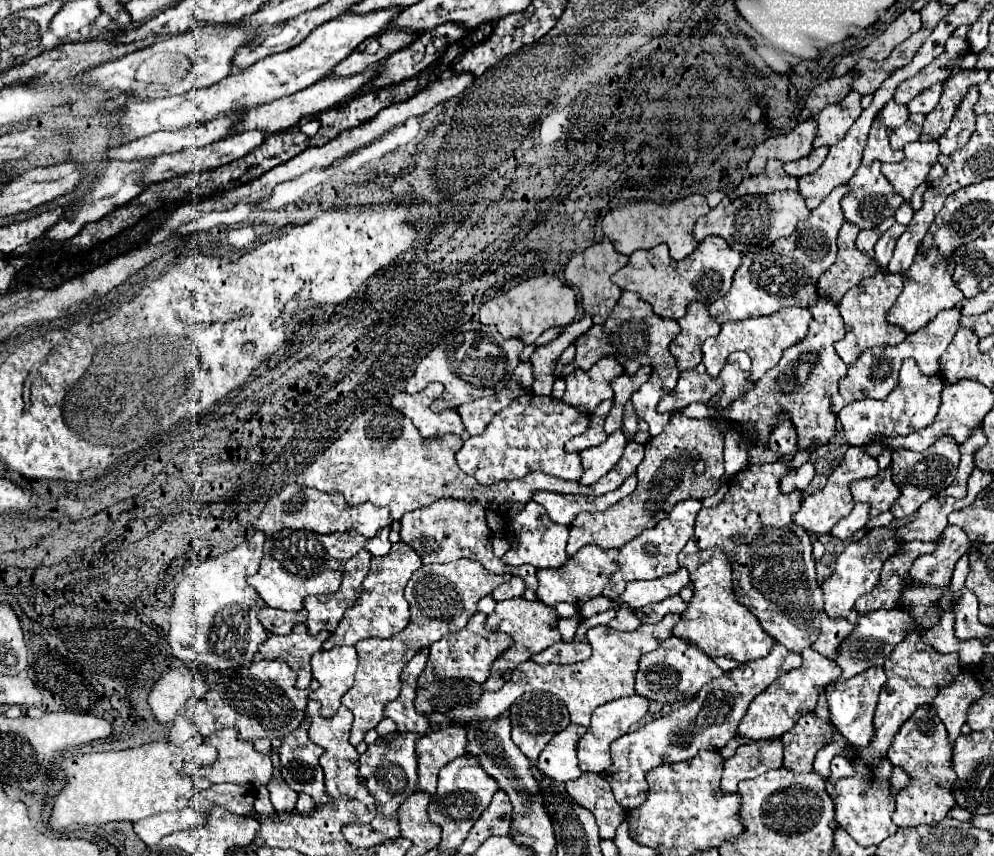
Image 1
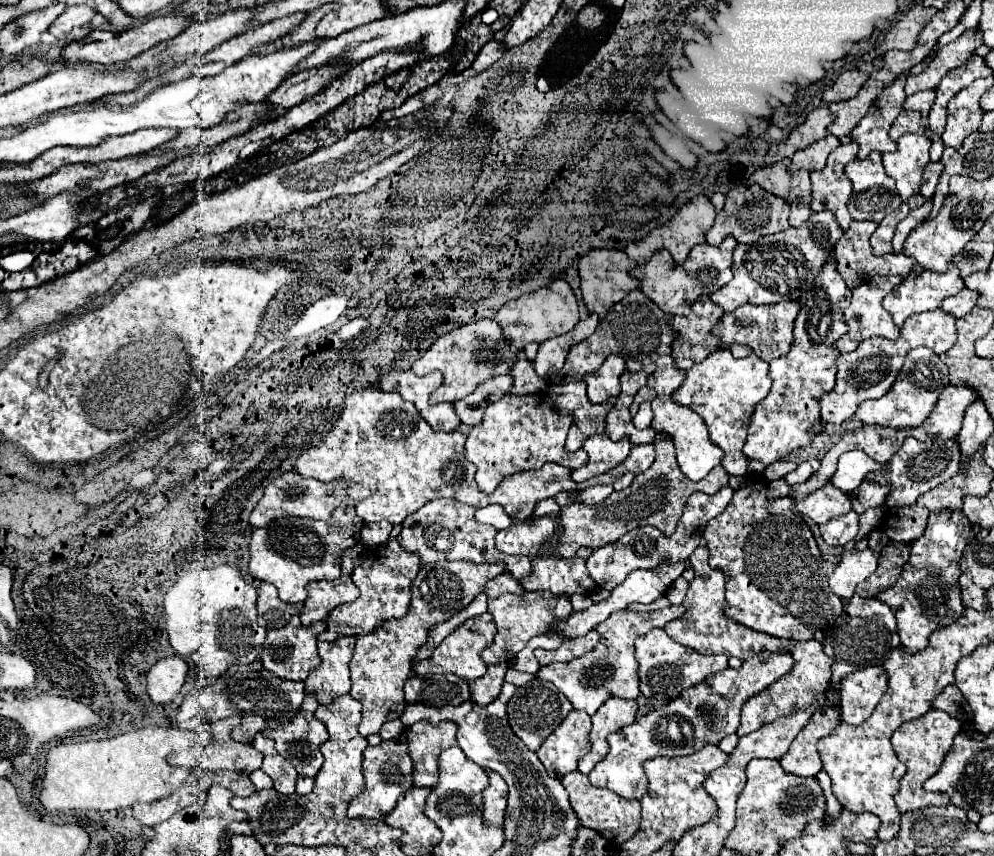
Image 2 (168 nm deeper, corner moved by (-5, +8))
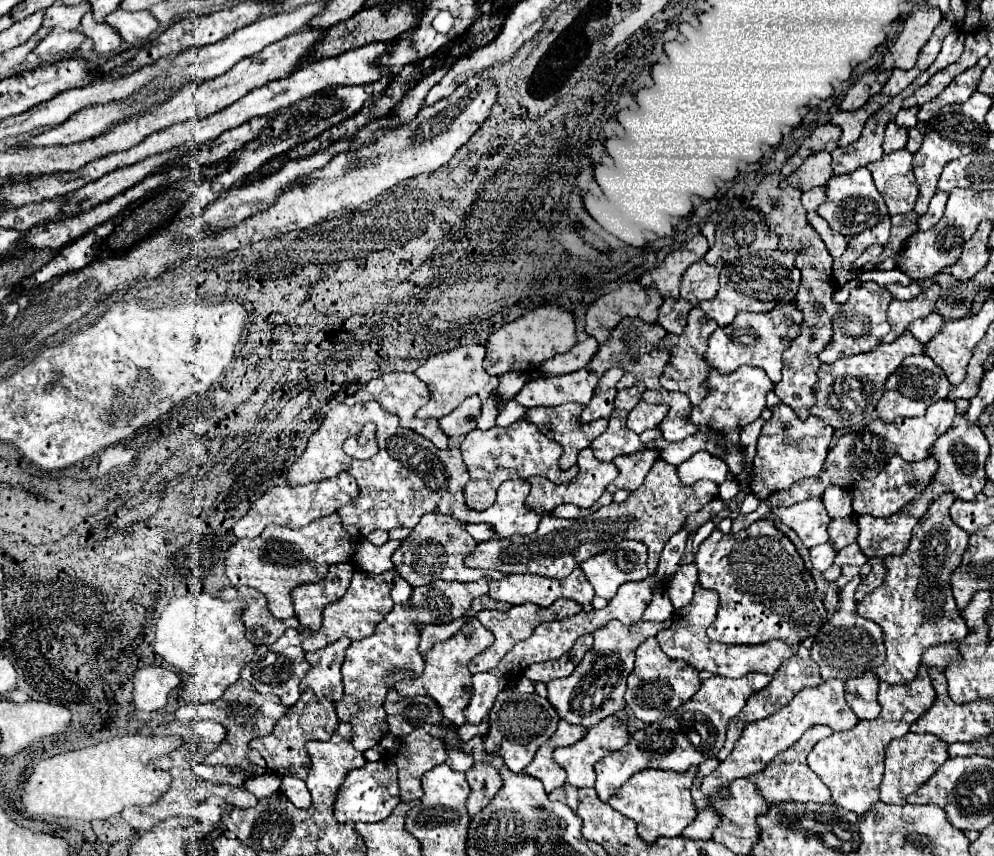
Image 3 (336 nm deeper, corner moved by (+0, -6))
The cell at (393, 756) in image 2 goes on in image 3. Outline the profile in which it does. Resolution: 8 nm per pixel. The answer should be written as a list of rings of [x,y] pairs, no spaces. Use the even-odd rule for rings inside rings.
[[[382,758],[348,772],[334,804],[334,816],[338,822],[380,822],[392,814],[396,804],[400,804],[396,764],[392,764],[392,758]]]

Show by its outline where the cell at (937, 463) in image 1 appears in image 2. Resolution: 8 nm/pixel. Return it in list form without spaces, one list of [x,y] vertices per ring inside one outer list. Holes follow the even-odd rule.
[[[905,438],[903,446],[899,448],[899,452],[889,460],[885,470],[877,470],[877,472],[869,472],[865,478],[869,478],[875,484],[885,484],[889,486],[889,494],[885,498],[887,508],[897,508],[897,506],[911,506],[921,494],[925,494],[927,490],[939,486],[941,482],[949,480],[953,474],[957,474],[959,470],[959,446],[955,440],[925,440],[919,442],[915,438]]]

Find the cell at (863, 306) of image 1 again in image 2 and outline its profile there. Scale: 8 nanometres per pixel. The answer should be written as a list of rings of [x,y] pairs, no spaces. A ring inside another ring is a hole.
[[[881,276],[881,278],[871,278],[869,282],[863,282],[853,290],[851,304],[845,310],[845,322],[849,326],[849,332],[843,334],[835,342],[839,352],[853,352],[859,346],[859,342],[863,342],[867,338],[873,338],[873,336],[881,336],[881,338],[889,338],[889,340],[899,338],[899,328],[895,326],[891,314],[885,312],[885,308],[881,304],[885,294],[889,294],[897,284],[901,284],[901,278],[897,278],[897,276]]]

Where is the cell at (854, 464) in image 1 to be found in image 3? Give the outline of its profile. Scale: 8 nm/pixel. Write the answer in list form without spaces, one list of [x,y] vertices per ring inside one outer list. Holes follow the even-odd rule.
[[[810,498],[788,508],[774,508],[772,514],[778,516],[786,526],[794,528],[804,546],[808,548],[824,544],[830,538],[828,524],[832,518],[826,514],[820,498]]]

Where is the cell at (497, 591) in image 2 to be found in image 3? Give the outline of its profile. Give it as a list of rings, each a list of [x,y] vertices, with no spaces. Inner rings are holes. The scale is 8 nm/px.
[[[484,594],[484,596],[480,596],[480,598],[476,598],[476,600],[472,602],[472,610],[474,610],[474,612],[486,610],[486,608],[490,608],[490,610],[510,610],[512,606],[506,604],[506,602],[496,602],[496,600],[490,598],[488,594]]]

